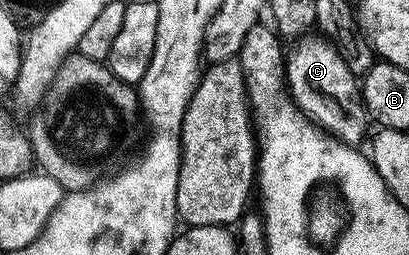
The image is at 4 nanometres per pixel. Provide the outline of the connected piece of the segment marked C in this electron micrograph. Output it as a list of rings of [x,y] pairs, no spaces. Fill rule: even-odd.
[[[319,35],[303,37],[294,47],[285,61],[285,83],[291,91],[290,98],[318,128],[345,145],[359,146],[367,133],[369,116],[362,102],[356,74],[350,71],[332,45]]]

